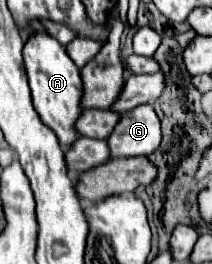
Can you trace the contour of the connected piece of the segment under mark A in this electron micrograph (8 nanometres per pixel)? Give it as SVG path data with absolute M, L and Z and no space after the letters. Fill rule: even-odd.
M32 32L30 38L24 44L24 68L28 74L30 90L34 108L38 110L42 122L54 130L60 144L68 148L74 140L78 140L78 132L74 130L74 122L78 120L82 108L80 108L80 96L82 96L82 78L80 70L72 62L72 58L66 54L66 48L50 34L46 32Z

